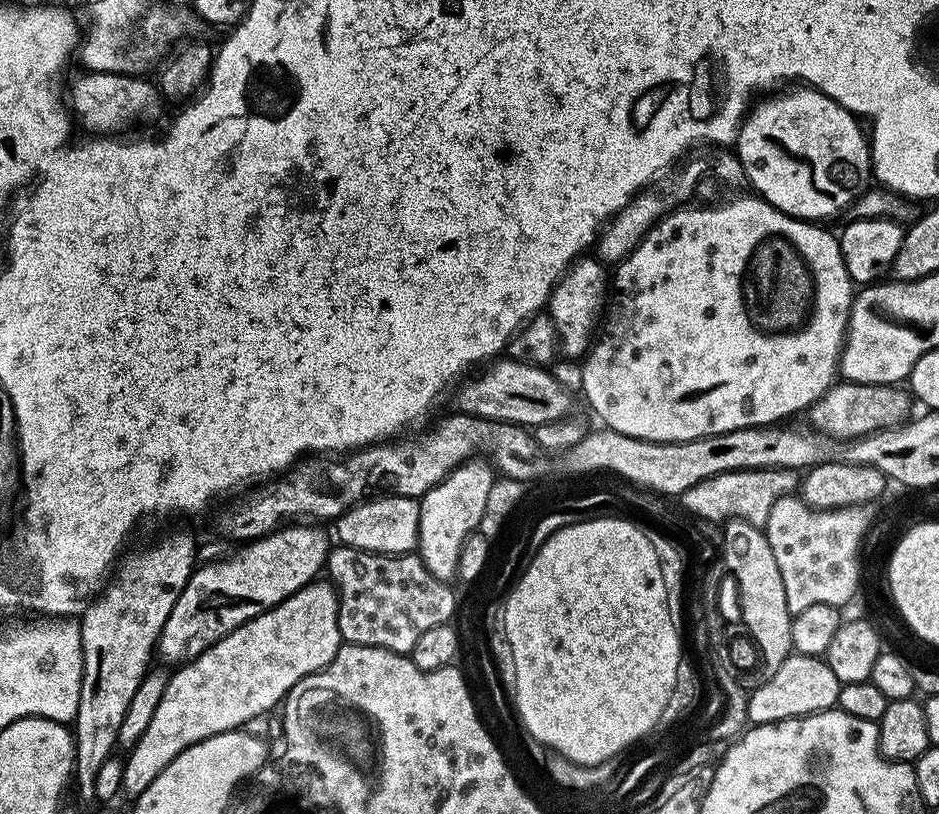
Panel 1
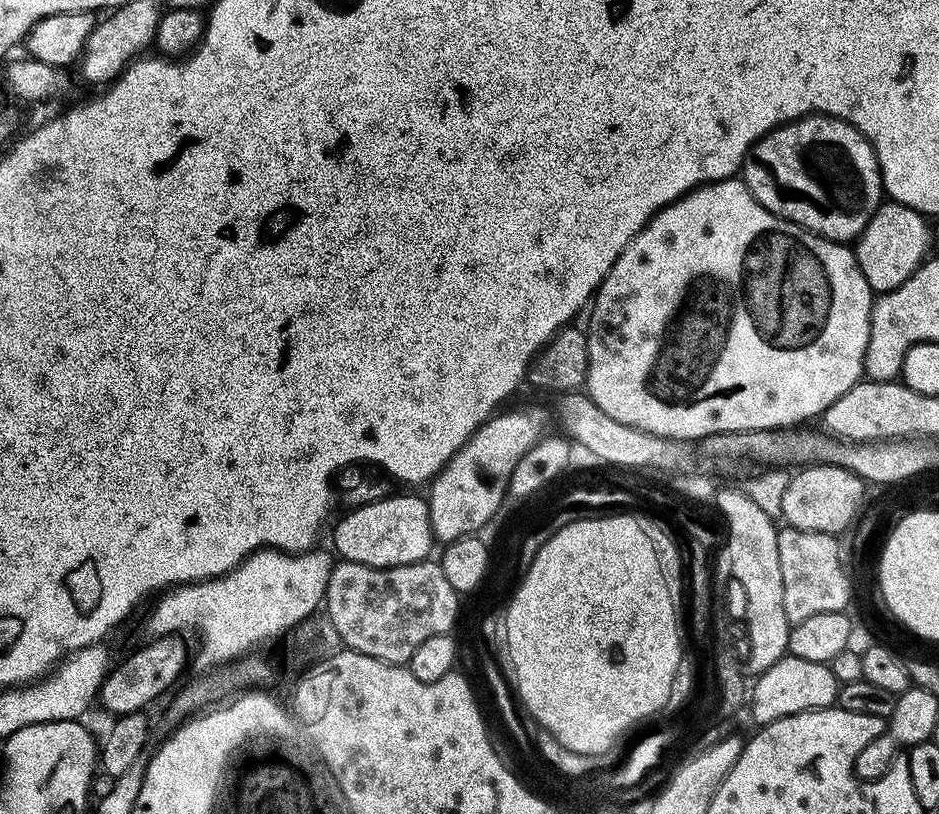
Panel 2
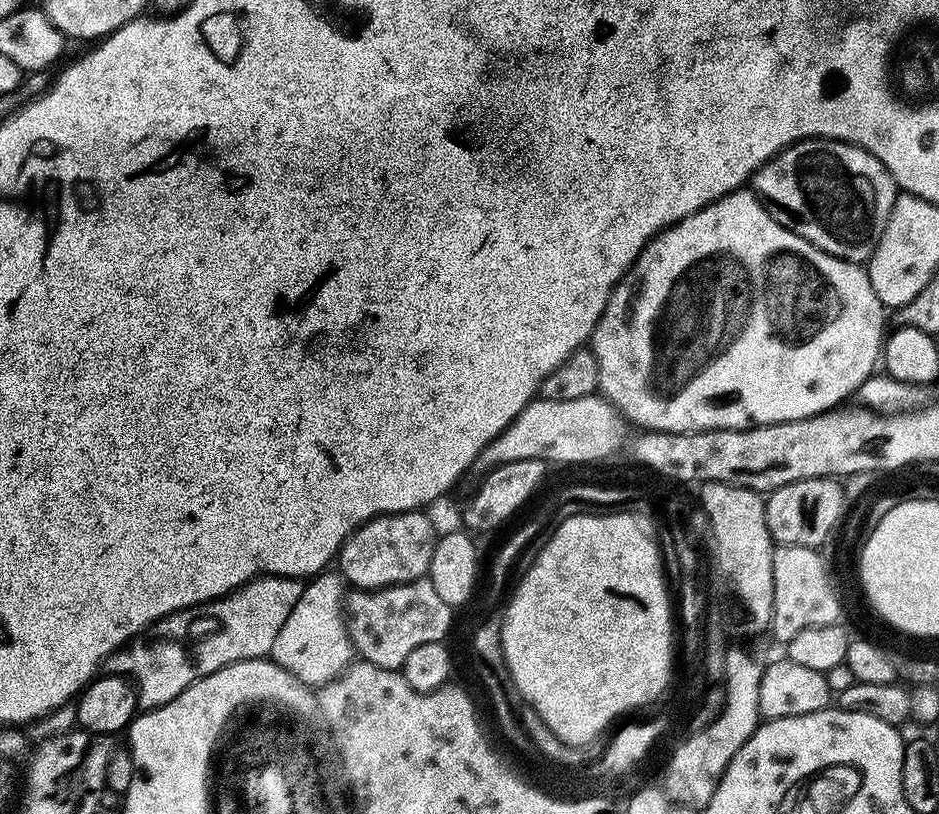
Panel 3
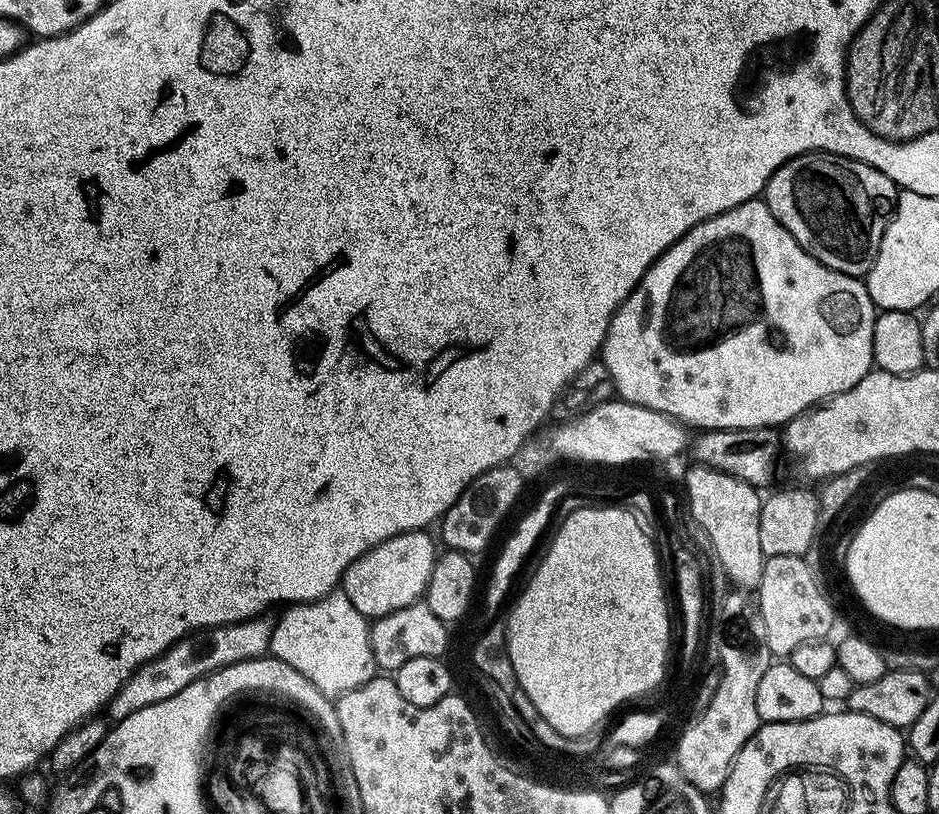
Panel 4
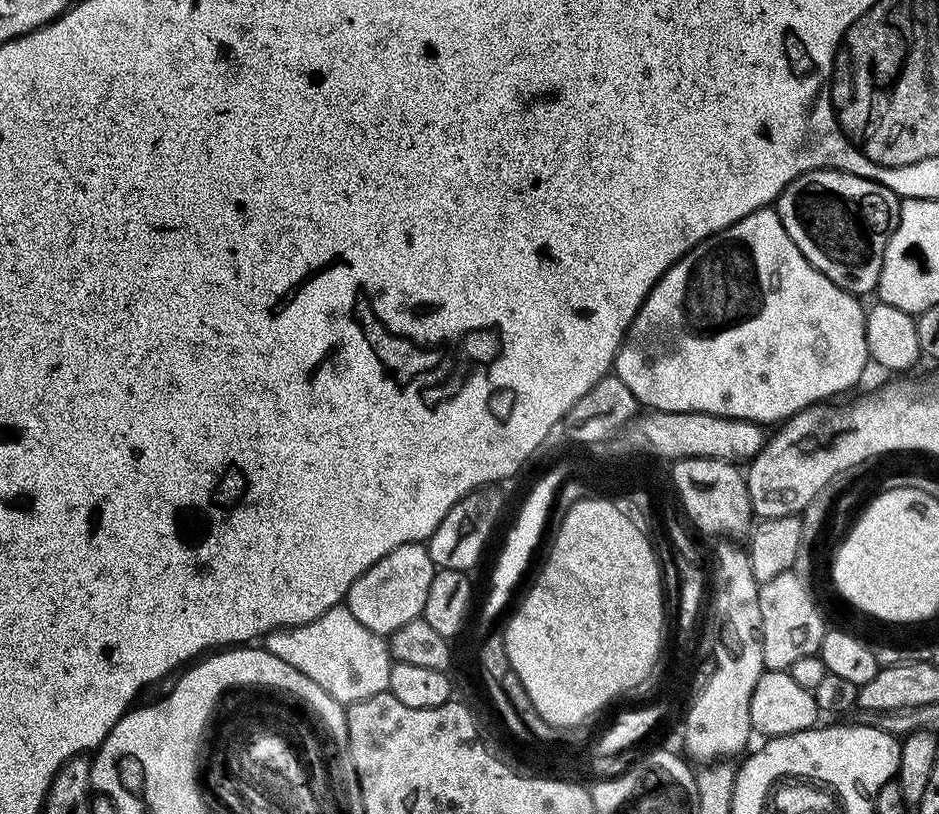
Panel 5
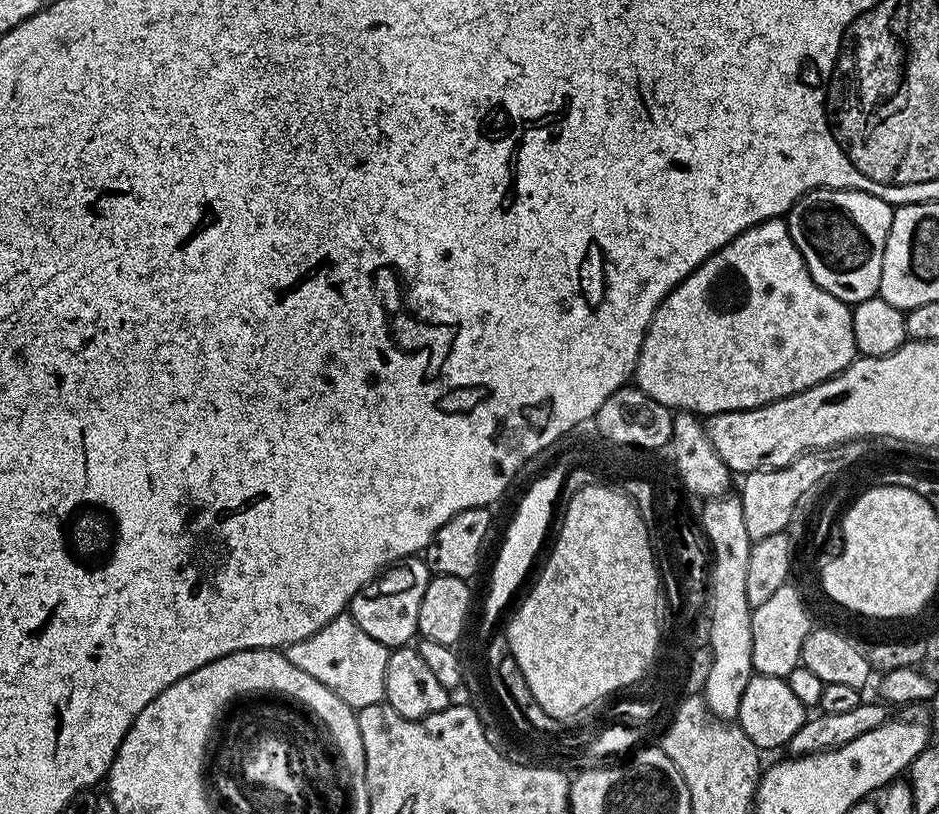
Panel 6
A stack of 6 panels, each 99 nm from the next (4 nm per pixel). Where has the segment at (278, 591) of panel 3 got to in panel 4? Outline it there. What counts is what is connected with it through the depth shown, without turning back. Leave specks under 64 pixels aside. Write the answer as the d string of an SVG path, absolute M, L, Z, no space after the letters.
M253 618L237 624L223 624L217 628L201 628L190 636L184 636L162 655L146 662L120 687L118 705L120 704L121 713L137 712L154 702L166 702L166 698L174 698L178 690L190 686L190 682L200 680L220 668L243 660L261 659L268 652L273 625L271 619L264 619L268 618Z

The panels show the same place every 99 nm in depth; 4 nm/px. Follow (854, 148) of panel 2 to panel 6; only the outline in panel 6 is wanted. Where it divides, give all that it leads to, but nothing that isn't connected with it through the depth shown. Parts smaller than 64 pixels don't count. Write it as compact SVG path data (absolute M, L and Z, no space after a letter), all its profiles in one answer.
M815 188L794 202L794 206L786 213L786 223L790 238L794 246L798 246L814 282L818 282L818 286L822 286L826 294L834 294L834 298L838 298L843 304L855 306L879 293L882 258L886 250L886 238L890 234L893 211L893 205L862 190Z

